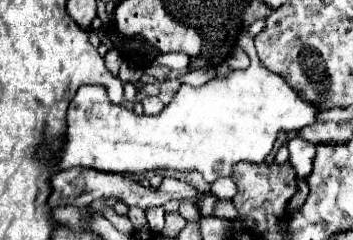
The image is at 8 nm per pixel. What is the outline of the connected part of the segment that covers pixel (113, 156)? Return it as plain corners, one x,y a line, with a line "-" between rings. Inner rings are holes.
253,55
253,57
251,57
251,65
249,65
249,69
245,69
245,71
231,71
227,77
219,77
219,75
217,75
215,79
211,79
211,81
209,81
207,85
203,85
203,87
181,85
181,89
177,91
177,95
173,97
173,101
171,101
171,103
161,111
161,115
157,115
157,117
135,115
135,113
129,111
129,109
121,109
121,107
113,105
113,103
107,99
107,93
105,93
103,87
95,87
95,85
85,85
85,87
81,87
81,89
77,91
77,95
73,97
73,101
71,101
71,105
69,105
69,111
67,111
67,139
65,139
65,143
63,143
63,149
61,149
61,153
59,153
57,157
51,157
51,161
53,161
53,165
55,165
57,171
59,171
59,169
71,169
71,167
89,167
89,169
107,171
107,173
143,175
143,173
147,173
147,171
151,171
151,169
177,169
177,171
193,169
193,171
199,171
207,183
213,183
213,181
219,179
219,177
229,177
231,171
233,171
233,165
235,165
237,161
261,163
261,157
267,157
269,151
273,149
279,131
287,131
287,133
289,133
289,131
295,131
295,129
303,129
303,127
307,127
307,125
313,125
317,115
319,115
319,109
311,107
309,101
303,101
303,99
299,97
299,93
293,91
293,89
287,85
287,81
285,81
283,77
279,77
279,75
275,75
275,73
269,73
269,71
261,65
259,57

